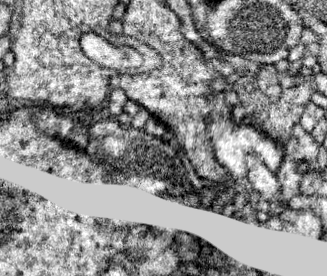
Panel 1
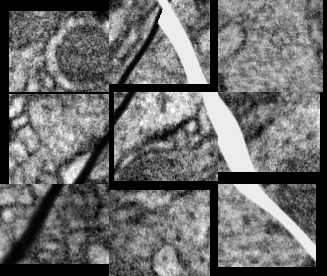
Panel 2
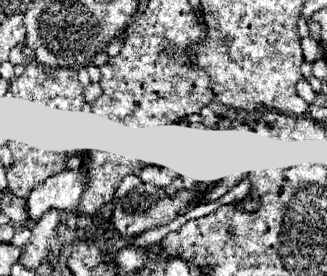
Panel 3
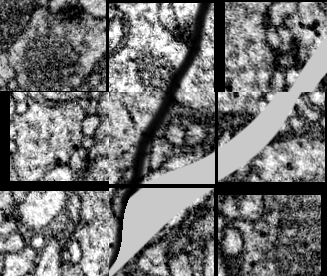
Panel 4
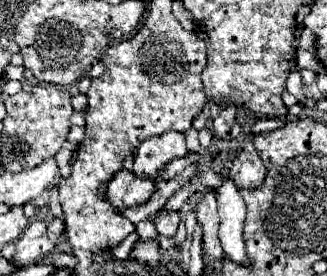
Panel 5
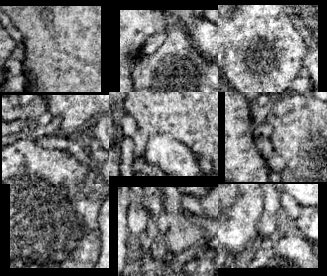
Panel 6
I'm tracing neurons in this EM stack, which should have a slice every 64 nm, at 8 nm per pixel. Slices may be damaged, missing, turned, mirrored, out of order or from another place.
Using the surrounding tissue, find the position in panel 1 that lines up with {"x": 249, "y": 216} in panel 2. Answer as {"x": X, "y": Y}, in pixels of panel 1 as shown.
{"x": 42, "y": 233}

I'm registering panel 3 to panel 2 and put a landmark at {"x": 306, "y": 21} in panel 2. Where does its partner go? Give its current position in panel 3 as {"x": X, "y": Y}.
{"x": 298, "y": 29}

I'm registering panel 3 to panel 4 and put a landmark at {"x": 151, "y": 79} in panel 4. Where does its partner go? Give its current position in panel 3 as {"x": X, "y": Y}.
{"x": 165, "y": 55}

